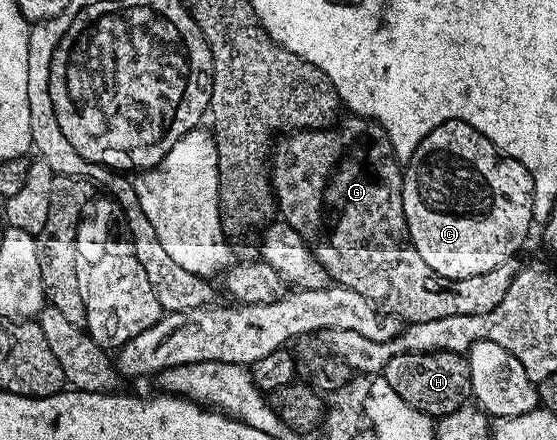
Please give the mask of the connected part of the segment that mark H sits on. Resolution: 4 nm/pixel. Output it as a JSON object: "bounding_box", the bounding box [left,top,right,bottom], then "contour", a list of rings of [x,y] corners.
{"bounding_box":[383,351,473,417],"contour":[[[420,351],[391,357],[391,361],[387,361],[383,377],[387,381],[387,385],[391,385],[391,389],[395,389],[395,393],[399,393],[399,397],[403,397],[403,401],[407,401],[407,405],[411,405],[411,409],[419,409],[419,413],[434,417],[449,415],[455,409],[466,406],[473,394],[469,360],[460,351]]]}

